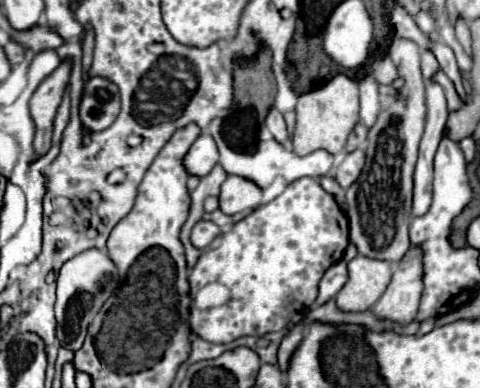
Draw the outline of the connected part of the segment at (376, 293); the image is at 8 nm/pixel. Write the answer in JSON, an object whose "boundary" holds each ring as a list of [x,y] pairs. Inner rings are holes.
{"boundary":[[[357,255],[349,261],[349,281],[337,295],[343,311],[367,311],[385,293],[393,267],[389,261],[377,261]]]}

